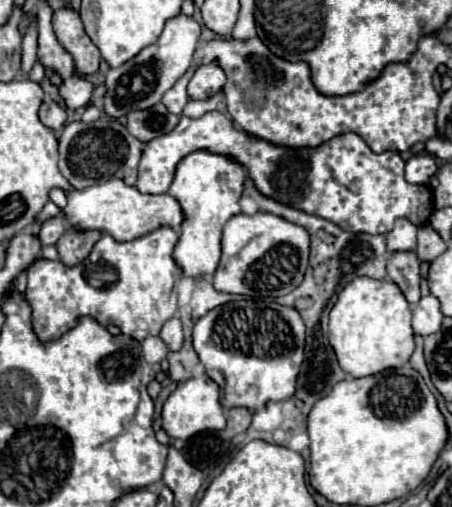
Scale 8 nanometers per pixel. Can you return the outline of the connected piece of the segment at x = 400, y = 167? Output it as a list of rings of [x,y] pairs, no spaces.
[[[218,110],[196,120],[182,116],[180,124],[170,134],[144,144],[136,188],[144,194],[168,192],[178,162],[196,150],[206,150],[238,162],[266,198],[276,198],[276,202],[284,206],[330,220],[346,232],[386,234],[392,230],[396,218],[408,218],[416,226],[422,226],[430,220],[434,210],[432,190],[404,180],[404,160],[398,152],[376,154],[354,132],[338,134],[316,148],[276,146],[238,130],[232,118]]]

